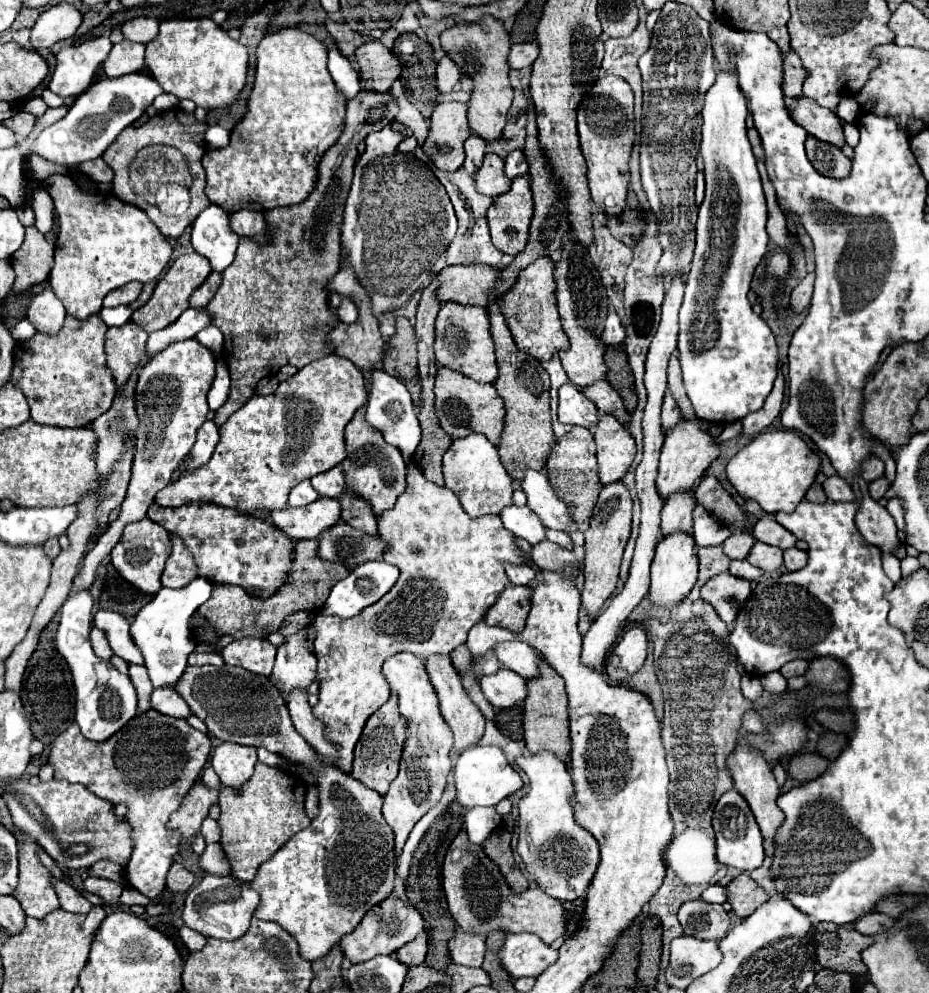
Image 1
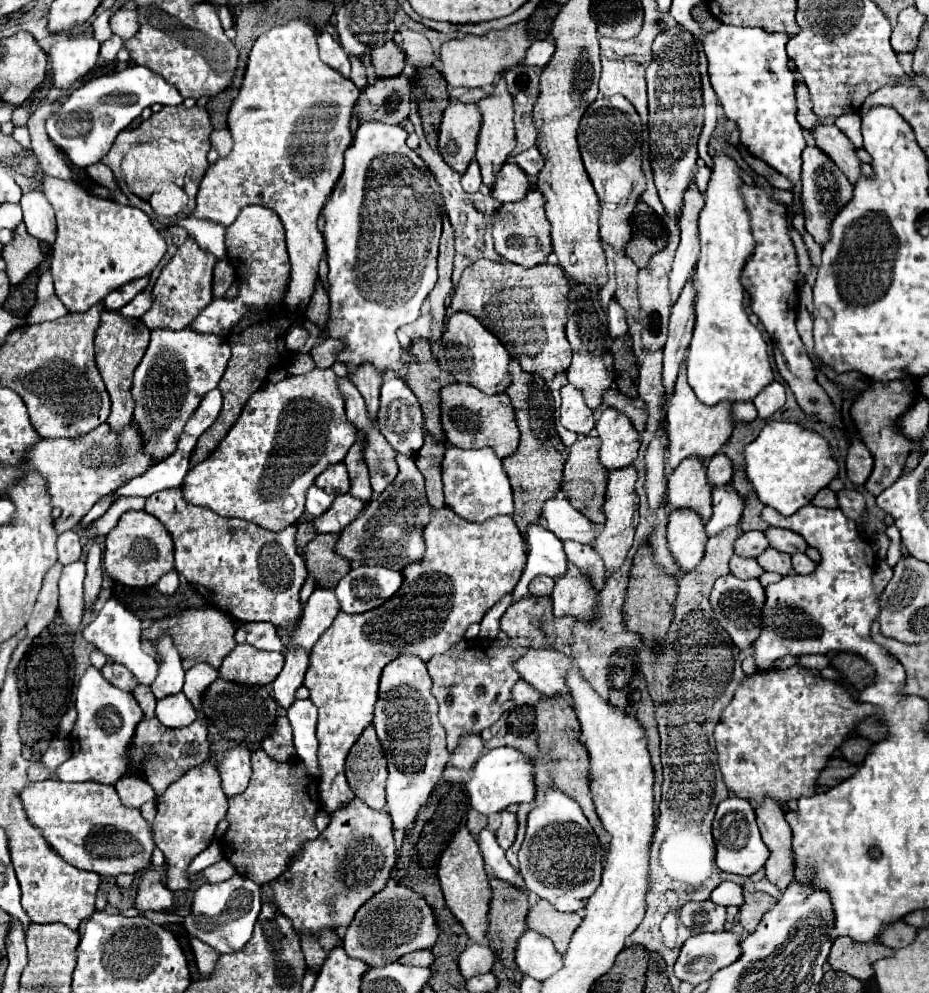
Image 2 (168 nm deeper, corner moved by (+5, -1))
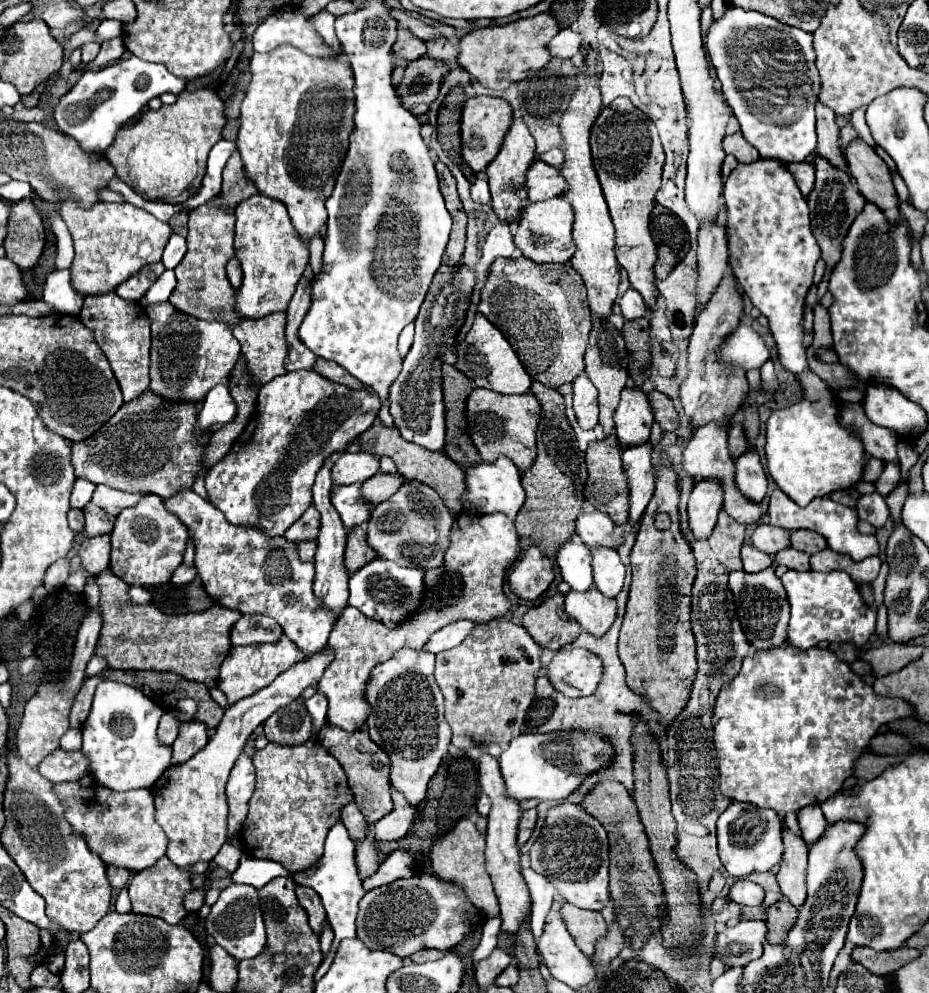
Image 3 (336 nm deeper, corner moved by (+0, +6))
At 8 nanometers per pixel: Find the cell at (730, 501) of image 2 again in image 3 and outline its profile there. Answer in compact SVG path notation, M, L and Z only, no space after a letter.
M757 449L745 451L741 457L737 457L737 477L735 483L743 495L749 499L761 503L767 493L767 475L763 471L761 459Z

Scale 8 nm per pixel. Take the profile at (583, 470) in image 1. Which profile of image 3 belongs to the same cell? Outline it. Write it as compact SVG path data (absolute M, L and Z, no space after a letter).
M609 435L605 441L597 441L591 443L585 455L587 461L587 471L589 471L589 479L585 485L585 499L599 509L601 513L609 515L617 525L625 525L627 517L629 517L629 489L627 489L627 475L623 473L623 463L621 463L621 445L617 441L615 435Z

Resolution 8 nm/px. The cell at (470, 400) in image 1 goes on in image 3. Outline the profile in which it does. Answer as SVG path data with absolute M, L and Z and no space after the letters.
M475 389L467 399L469 435L485 461L495 461L499 455L509 457L519 471L531 469L537 453L535 433L541 417L541 405L533 393L501 395L491 389Z

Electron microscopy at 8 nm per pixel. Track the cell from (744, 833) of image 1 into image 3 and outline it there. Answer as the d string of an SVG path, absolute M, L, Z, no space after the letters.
M731 803L721 817L717 819L717 839L719 839L719 857L727 873L735 879L741 879L755 871L769 871L783 857L783 839L781 839L781 817L771 809L759 809L751 803Z

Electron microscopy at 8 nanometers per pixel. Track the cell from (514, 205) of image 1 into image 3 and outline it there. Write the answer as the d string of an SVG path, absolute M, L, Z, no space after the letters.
M563 197L531 203L523 209L521 219L517 221L515 245L523 251L525 257L529 257L535 263L567 263L575 253L575 243L571 237L573 219L575 213Z

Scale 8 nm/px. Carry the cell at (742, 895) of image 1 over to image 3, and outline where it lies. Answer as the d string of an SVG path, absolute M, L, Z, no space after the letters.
M777 901L775 905L771 905L767 909L767 915L765 915L765 921L767 921L767 927L769 927L767 941L781 945L781 941L787 939L791 925L795 925L797 913L799 911L789 901Z

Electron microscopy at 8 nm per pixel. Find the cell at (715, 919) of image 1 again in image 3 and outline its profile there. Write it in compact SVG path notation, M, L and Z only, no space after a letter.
M725 897L725 899L715 899L711 913L719 925L725 925L729 919L737 919L741 915L741 907L733 899Z

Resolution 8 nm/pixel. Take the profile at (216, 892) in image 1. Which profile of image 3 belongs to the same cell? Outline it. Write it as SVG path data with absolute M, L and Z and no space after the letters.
M237 883L225 887L217 903L211 907L211 913L207 915L207 933L237 961L251 959L263 953L267 945L267 933L259 909L257 889L251 885L237 885Z

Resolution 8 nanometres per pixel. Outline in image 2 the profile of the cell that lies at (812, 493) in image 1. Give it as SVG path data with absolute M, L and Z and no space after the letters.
M822 488L822 490L812 498L812 504L824 506L824 508L836 508L836 506L838 506L836 494L834 494L830 488Z

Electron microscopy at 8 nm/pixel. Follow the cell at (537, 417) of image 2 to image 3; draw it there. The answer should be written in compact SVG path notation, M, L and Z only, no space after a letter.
M533 381L531 393L541 401L543 415L537 429L537 459L533 467L523 477L523 487L527 491L527 499L523 509L515 517L515 527L519 533L519 547L529 549L537 545L545 549L545 553L555 559L555 549L559 549L561 541L575 535L575 517L581 513L581 505L585 501L583 489L587 483L587 465L585 455L579 451L573 427L565 417L565 401L559 391L549 389L537 381Z

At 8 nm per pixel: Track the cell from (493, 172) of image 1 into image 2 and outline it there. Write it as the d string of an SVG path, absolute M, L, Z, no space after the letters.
M506 162L494 180L494 188L490 188L490 196L502 204L516 202L526 196L528 188L530 188L528 176L514 162Z

